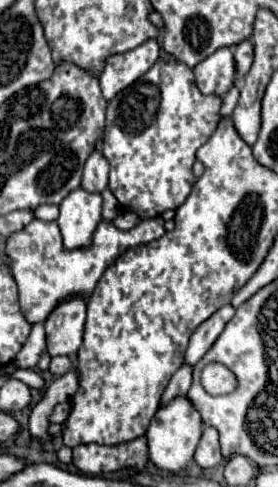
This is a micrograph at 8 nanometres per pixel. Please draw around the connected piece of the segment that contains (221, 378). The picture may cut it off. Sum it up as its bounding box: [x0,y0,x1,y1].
[202,364,236,394]

